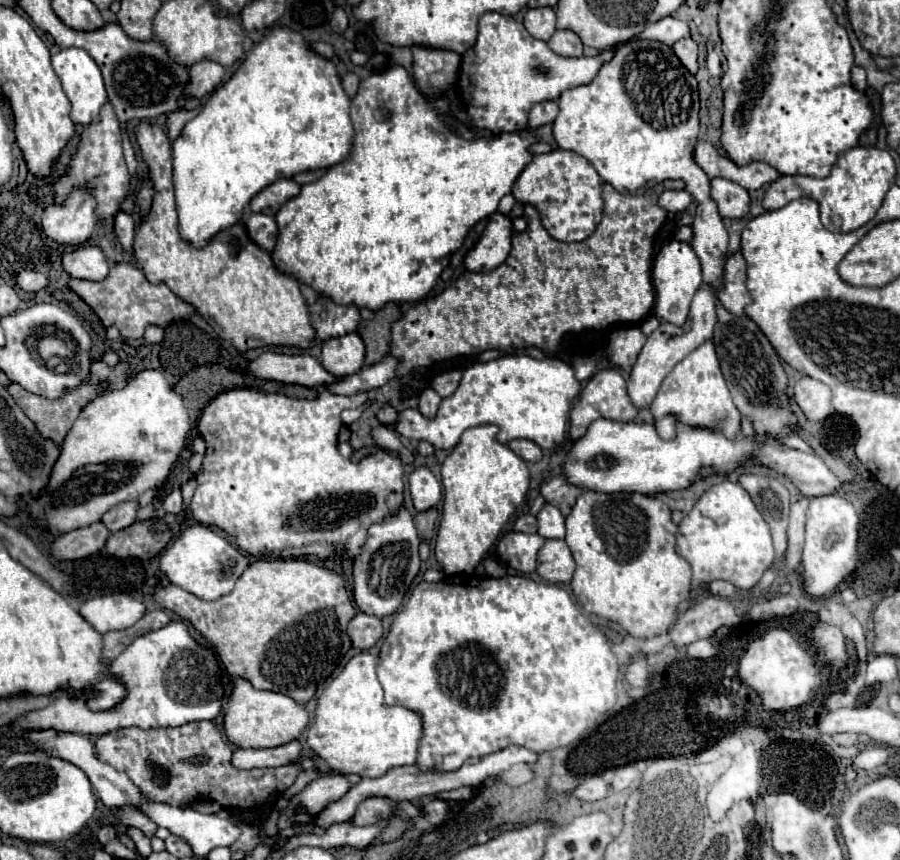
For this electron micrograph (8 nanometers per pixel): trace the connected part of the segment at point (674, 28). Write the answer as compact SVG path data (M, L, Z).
M665 17L665 19L657 21L657 23L649 23L645 27L645 31L641 31L631 41L653 39L653 41L661 41L665 45L673 45L675 41L679 41L683 37L689 37L689 25L685 21L675 19L675 17Z

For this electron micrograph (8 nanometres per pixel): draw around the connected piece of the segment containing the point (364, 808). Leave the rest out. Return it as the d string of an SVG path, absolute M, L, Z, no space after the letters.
M371 797L363 801L353 817L355 825L375 825L393 815L393 801L385 797Z

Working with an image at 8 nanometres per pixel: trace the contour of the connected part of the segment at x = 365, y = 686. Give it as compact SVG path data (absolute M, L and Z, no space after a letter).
M357 653L319 695L317 707L315 707L315 719L309 725L307 745L311 747L311 751L317 757L321 757L333 771L343 775L357 773L361 777L381 777L389 769L399 765L413 765L417 759L417 747L419 747L419 739L423 731L421 717L415 711L409 711L405 707L383 705L383 689L377 681L375 663L377 663L375 655Z

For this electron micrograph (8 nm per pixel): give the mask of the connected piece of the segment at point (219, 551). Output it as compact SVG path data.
M205 525L187 527L179 535L179 539L171 547L167 547L159 557L159 569L167 575L167 579L173 585L205 601L215 601L231 593L235 581L241 577L247 565L249 563L241 551L237 551L231 543L227 543L221 535L217 535Z

